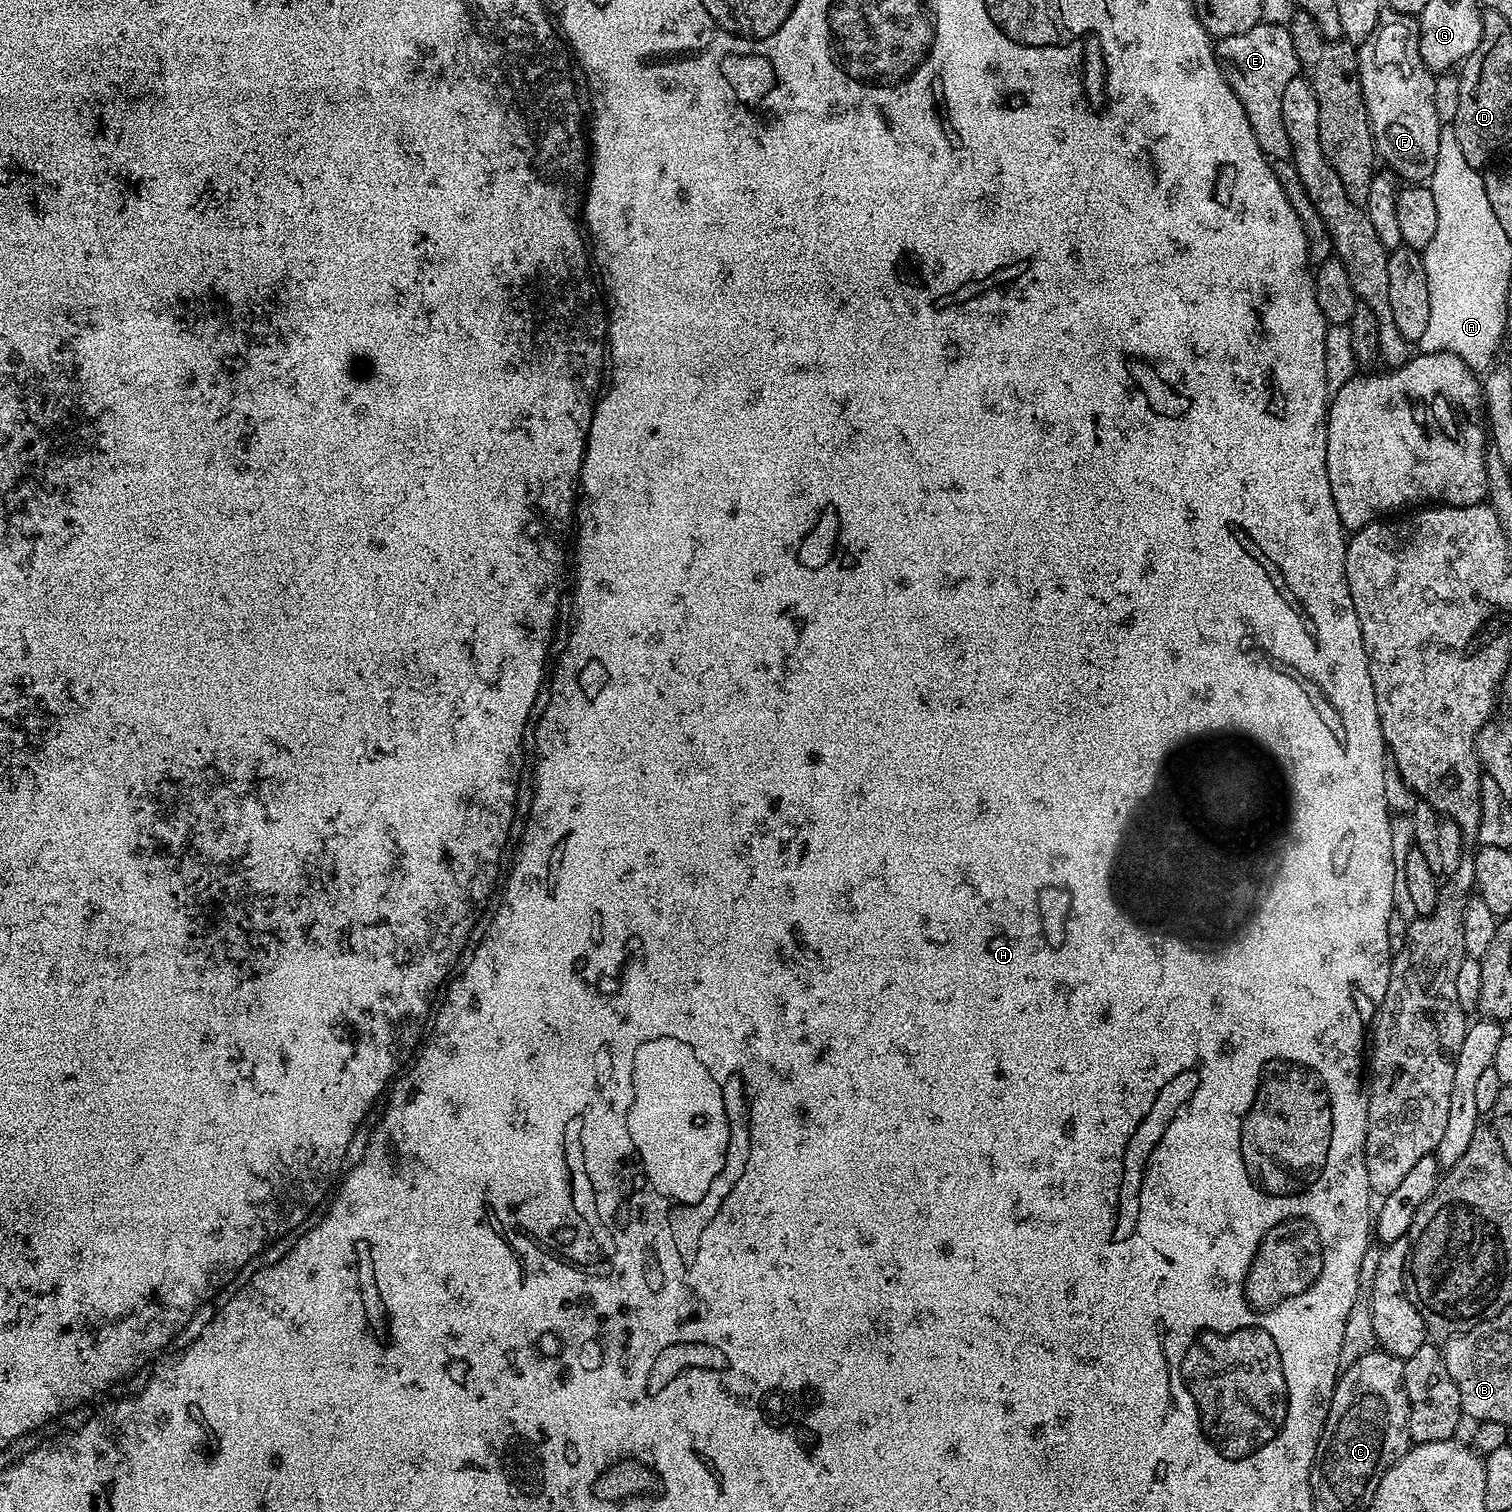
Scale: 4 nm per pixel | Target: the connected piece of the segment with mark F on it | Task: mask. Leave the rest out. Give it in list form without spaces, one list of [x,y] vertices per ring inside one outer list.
[[[1383,9],[1378,18],[1378,26],[1374,26],[1374,34],[1366,38],[1364,43],[1359,45],[1358,55],[1360,57],[1360,85],[1362,86],[1362,98],[1366,102],[1366,114],[1372,127],[1372,142],[1376,145],[1376,155],[1381,161],[1389,164],[1391,171],[1404,182],[1428,182],[1434,174],[1434,162],[1438,162],[1438,138],[1442,123],[1438,118],[1438,113],[1434,110],[1434,88],[1437,77],[1421,62],[1420,52],[1420,26],[1419,21],[1410,15],[1392,9]]]

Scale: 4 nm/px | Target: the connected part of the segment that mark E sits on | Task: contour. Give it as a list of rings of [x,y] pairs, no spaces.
[[[1261,22],[1246,30],[1246,34],[1221,36],[1215,41],[1216,61],[1220,63],[1226,82],[1238,94],[1238,102],[1250,118],[1250,126],[1258,138],[1258,146],[1273,161],[1291,157],[1290,134],[1282,123],[1282,94],[1286,86],[1300,72],[1300,59],[1294,50],[1294,38],[1290,38],[1283,23]]]

